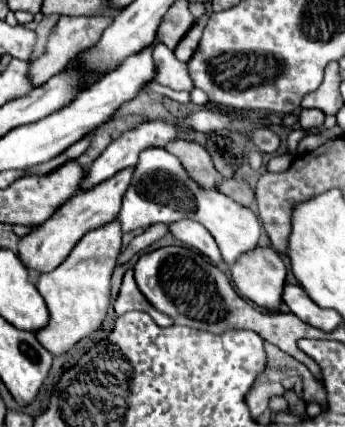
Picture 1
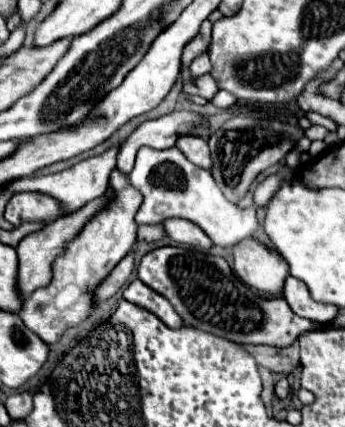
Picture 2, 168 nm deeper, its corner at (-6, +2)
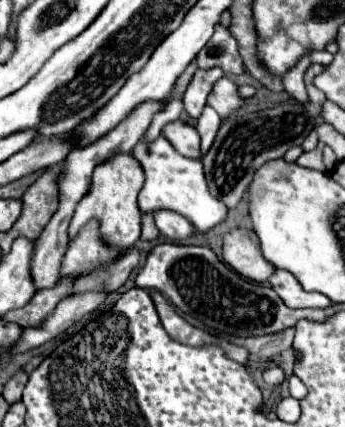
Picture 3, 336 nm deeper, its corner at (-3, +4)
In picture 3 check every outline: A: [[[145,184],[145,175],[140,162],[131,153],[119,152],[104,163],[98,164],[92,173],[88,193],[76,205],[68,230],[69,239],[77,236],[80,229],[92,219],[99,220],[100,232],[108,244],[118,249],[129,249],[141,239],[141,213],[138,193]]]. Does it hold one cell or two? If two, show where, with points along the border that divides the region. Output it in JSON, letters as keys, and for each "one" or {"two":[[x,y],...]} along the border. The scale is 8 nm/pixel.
{"A":"one"}

